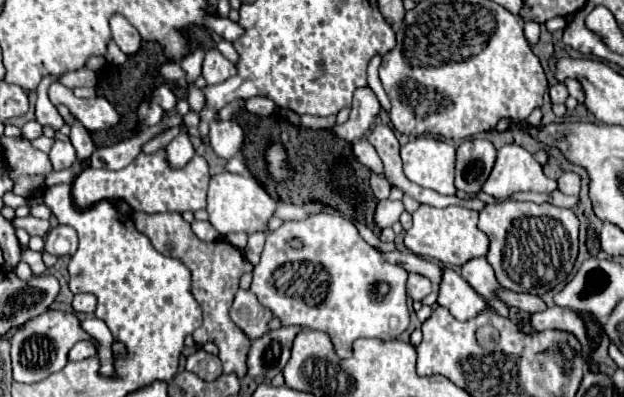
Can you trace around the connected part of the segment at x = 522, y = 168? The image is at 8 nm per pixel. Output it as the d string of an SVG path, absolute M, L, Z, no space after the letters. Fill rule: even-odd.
M505 145L497 151L495 167L489 179L483 183L483 193L503 201L519 191L539 191L548 188L548 193L557 189L557 181L541 178L542 166L537 159L519 145Z

